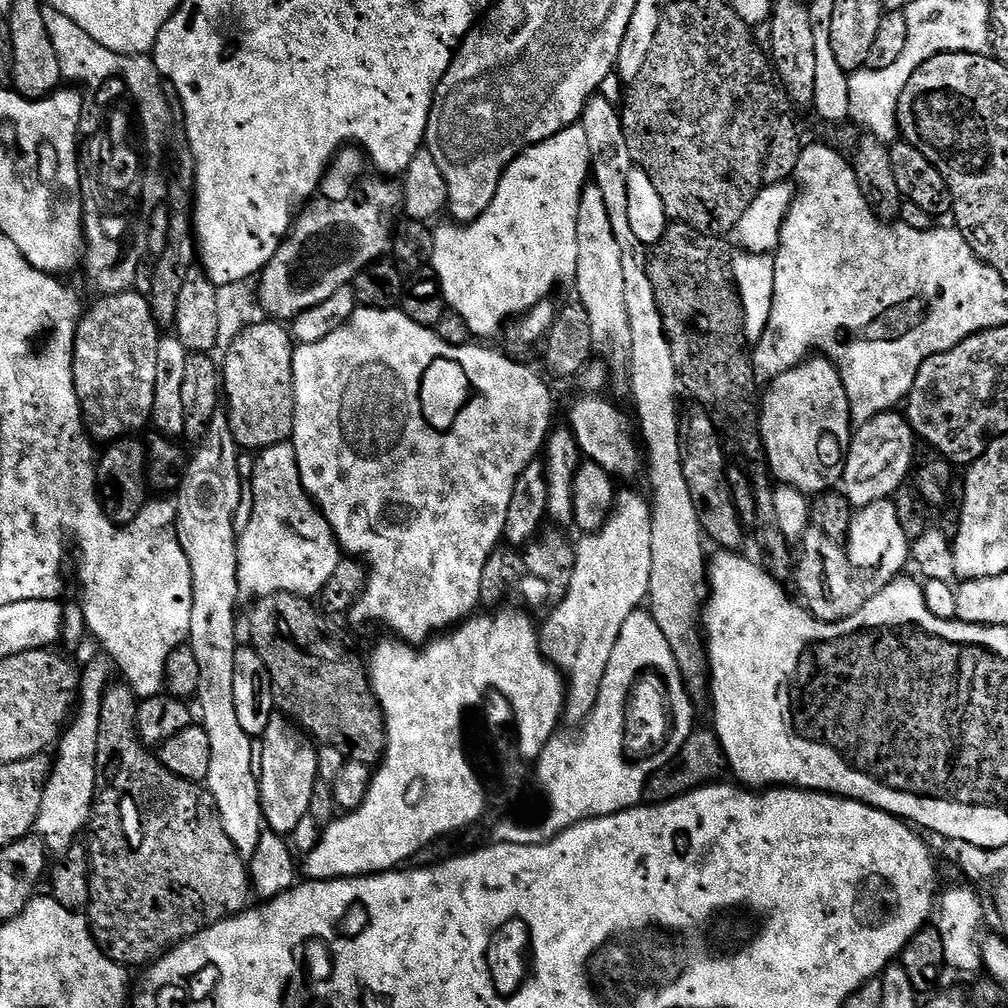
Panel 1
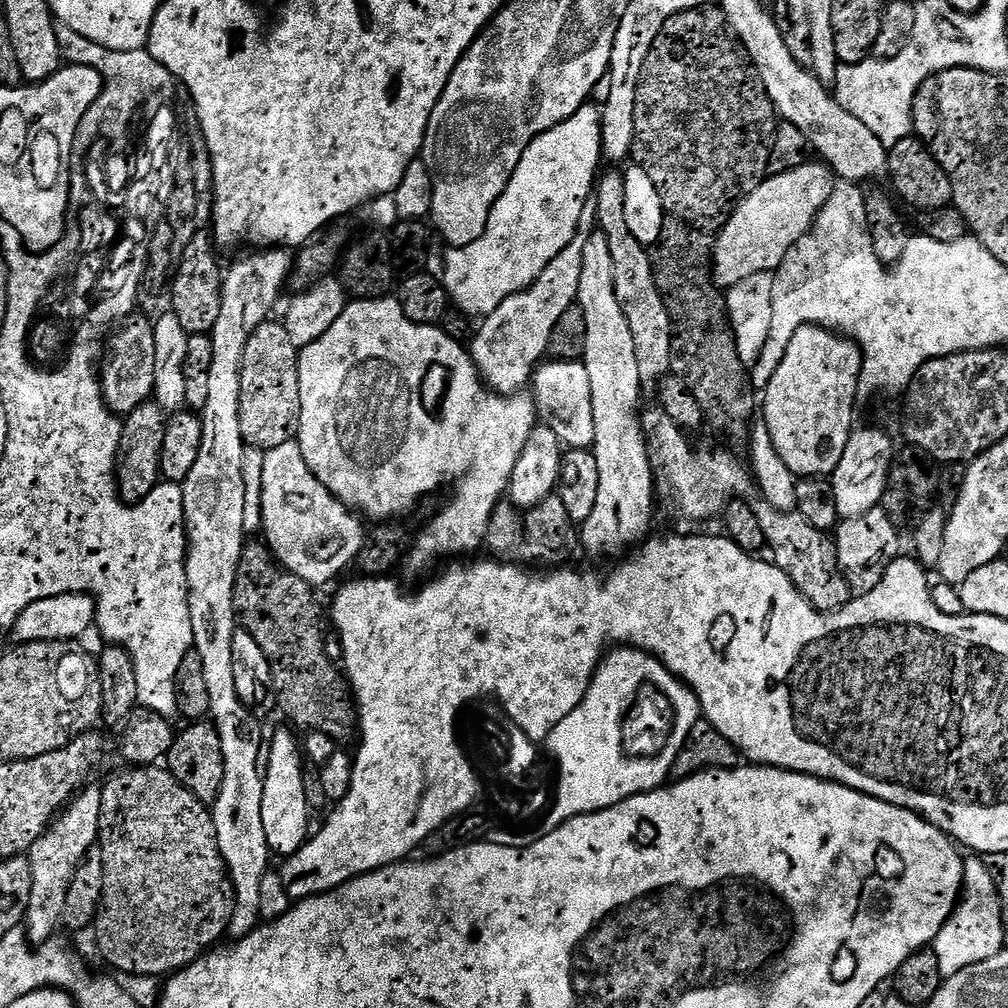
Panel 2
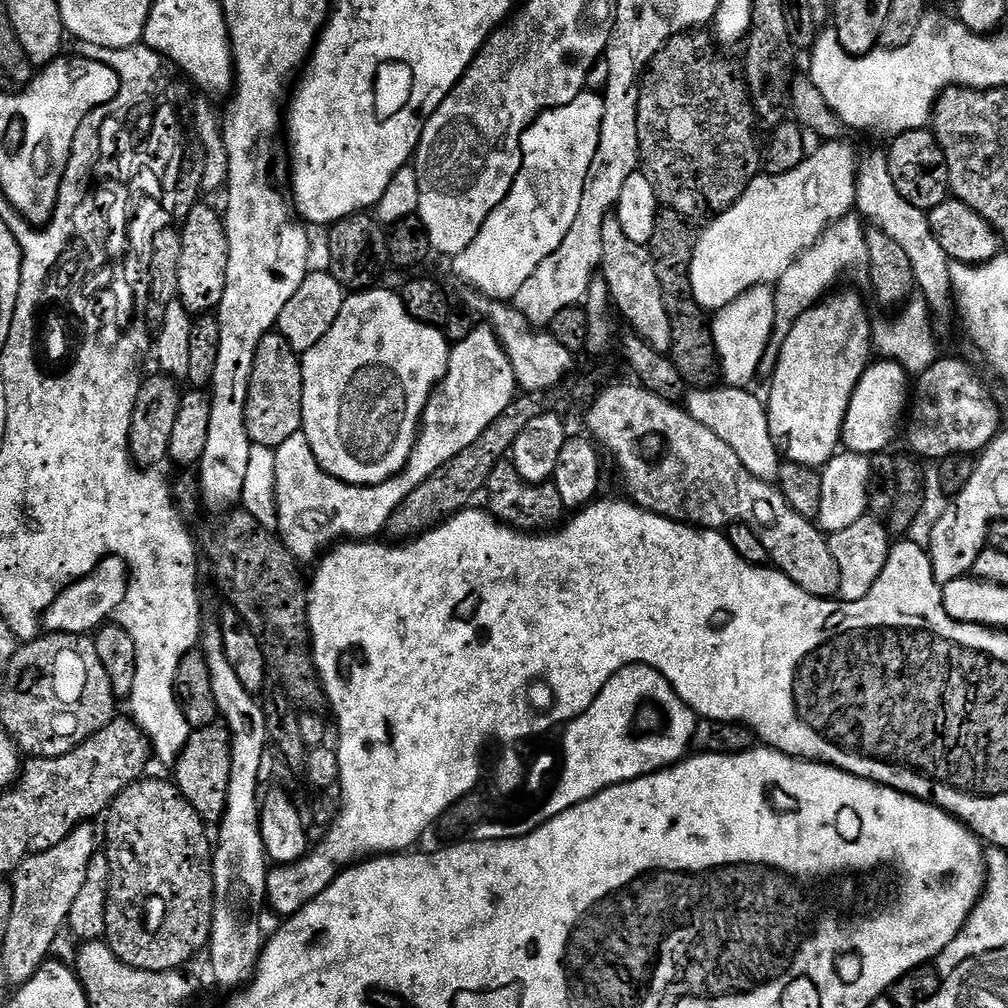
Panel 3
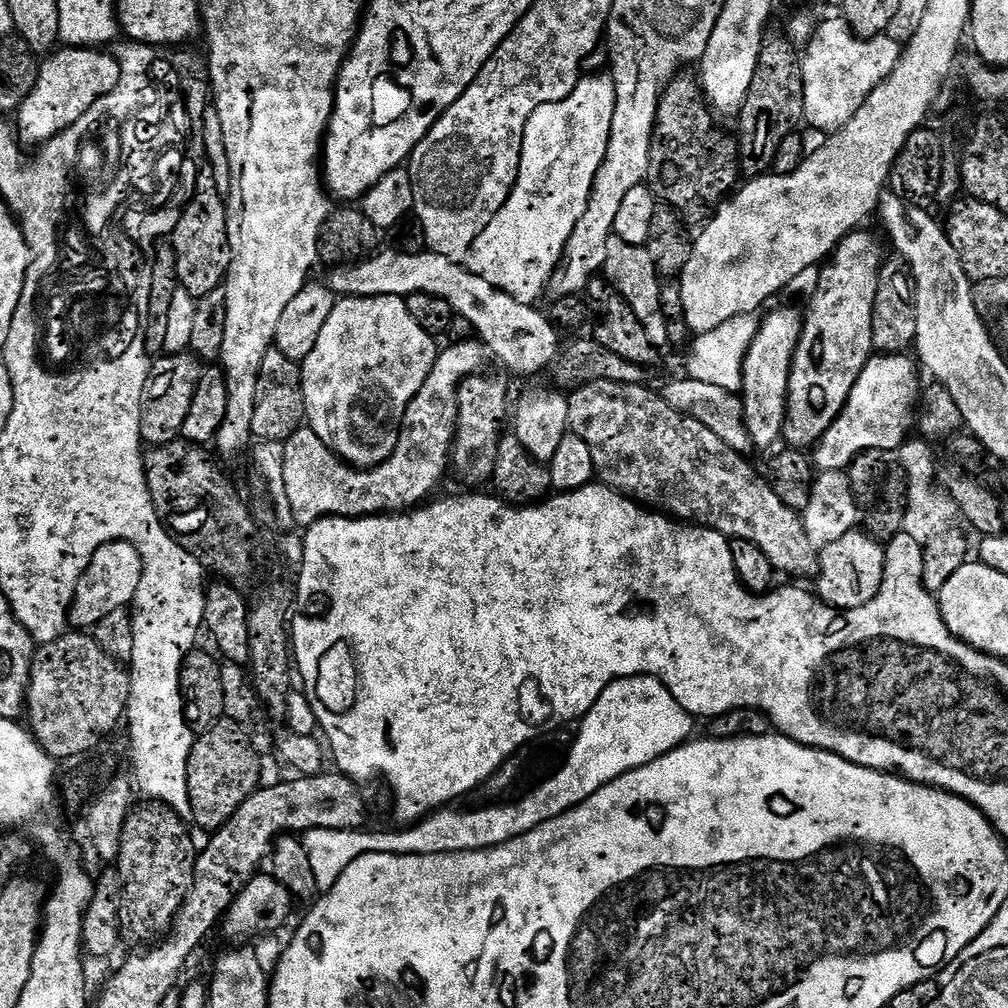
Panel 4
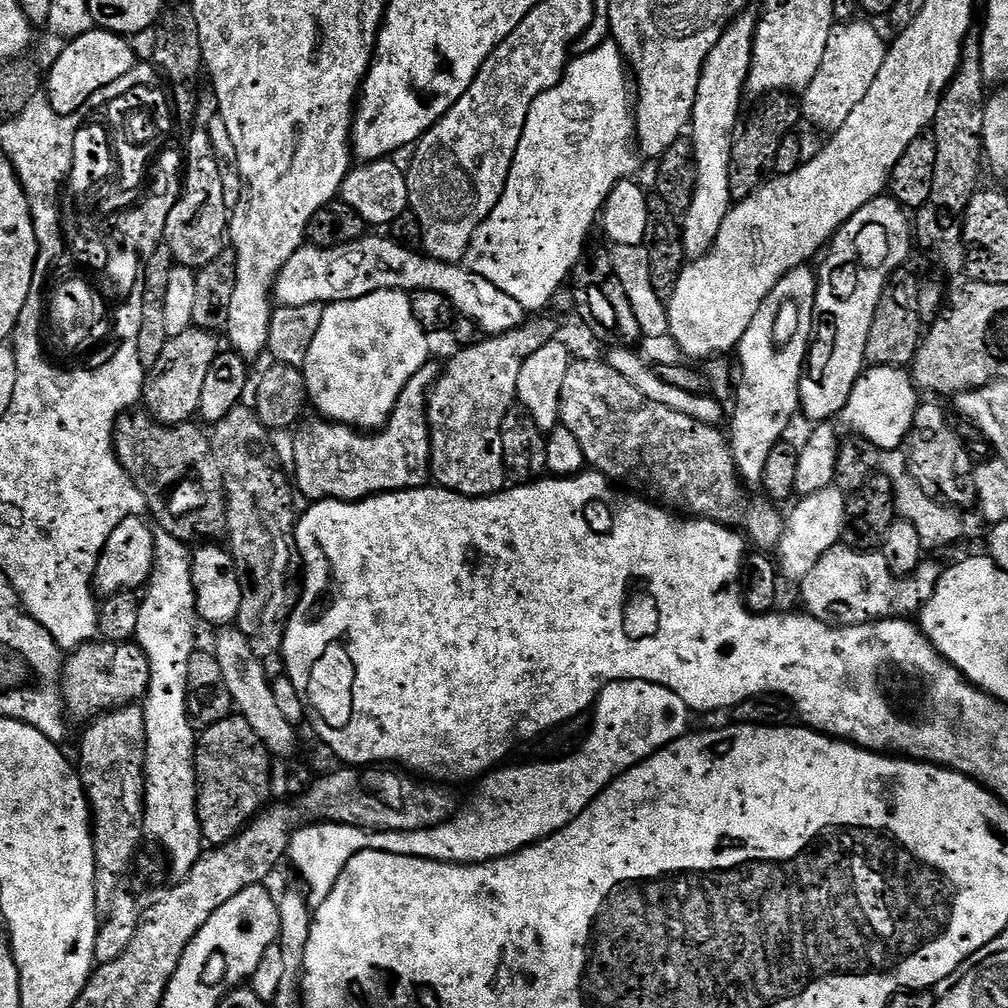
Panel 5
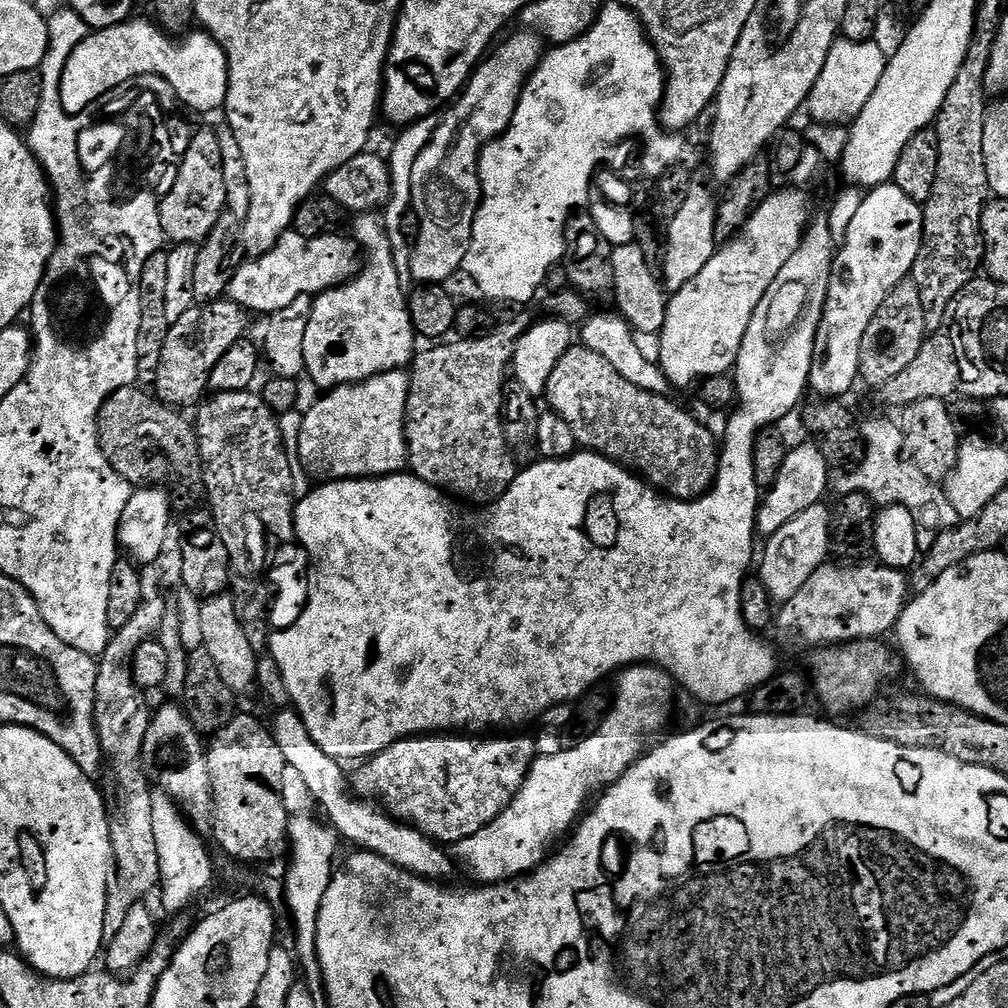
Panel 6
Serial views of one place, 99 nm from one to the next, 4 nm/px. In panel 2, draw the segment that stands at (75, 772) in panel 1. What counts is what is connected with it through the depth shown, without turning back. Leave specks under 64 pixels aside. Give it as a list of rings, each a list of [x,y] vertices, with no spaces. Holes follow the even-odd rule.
[[[85,787],[72,797],[72,803],[52,822],[51,828],[43,832],[26,853],[30,864],[30,898],[26,917],[26,936],[33,945],[39,946],[53,939],[52,932],[61,927],[66,906],[66,890],[74,878],[74,870],[86,858],[91,848],[97,847],[100,835],[100,815],[96,812],[96,799],[100,788]]]

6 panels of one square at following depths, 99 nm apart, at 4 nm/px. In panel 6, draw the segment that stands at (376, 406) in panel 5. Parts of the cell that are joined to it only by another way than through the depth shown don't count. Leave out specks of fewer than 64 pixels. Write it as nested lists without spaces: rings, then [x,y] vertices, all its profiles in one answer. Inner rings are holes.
[[[357,215],[351,232],[366,253],[367,267],[351,282],[321,292],[311,301],[312,313],[306,316],[304,371],[320,390],[362,384],[382,372],[407,369],[417,355],[418,337],[408,313],[406,288],[404,292],[400,285],[400,272],[392,257],[392,240],[378,217]]]

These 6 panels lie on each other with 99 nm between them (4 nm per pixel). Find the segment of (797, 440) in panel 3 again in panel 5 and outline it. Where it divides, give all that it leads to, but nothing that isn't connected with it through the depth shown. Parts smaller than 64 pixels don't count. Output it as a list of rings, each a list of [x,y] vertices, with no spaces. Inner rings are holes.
[[[891,195],[874,197],[858,214],[854,214],[836,231],[830,241],[832,253],[818,268],[816,301],[812,315],[812,343],[808,345],[808,356],[804,359],[804,373],[800,375],[800,412],[808,415],[812,422],[828,422],[839,417],[856,385],[856,379],[865,371],[866,338],[870,338],[870,326],[878,310],[889,276],[905,267],[908,255],[914,248],[914,228],[909,213],[903,204]]]

